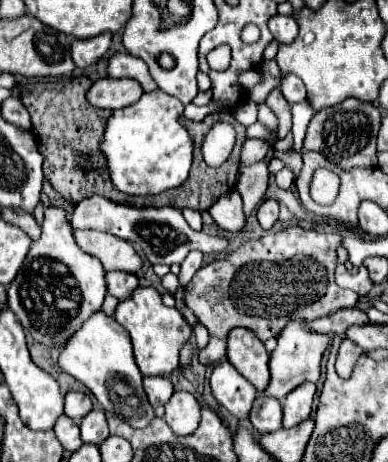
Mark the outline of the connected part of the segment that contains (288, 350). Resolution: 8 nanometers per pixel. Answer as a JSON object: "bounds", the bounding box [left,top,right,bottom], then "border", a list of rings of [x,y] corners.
{"bounds":[263,322,331,400],"border":[[[289,322],[285,330],[277,336],[277,348],[271,352],[269,370],[271,370],[271,382],[263,394],[283,400],[295,386],[303,382],[317,382],[321,374],[321,358],[331,342],[331,336],[317,334],[315,330],[309,330],[305,322]]]}

